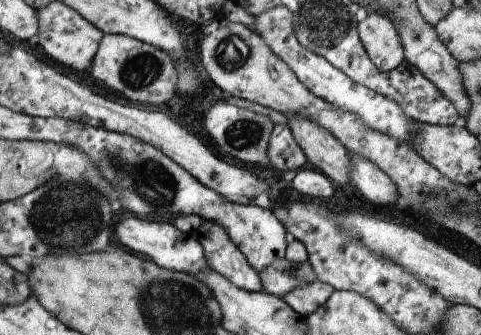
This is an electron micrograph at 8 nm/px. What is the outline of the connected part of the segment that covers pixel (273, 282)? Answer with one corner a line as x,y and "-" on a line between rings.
287,258
276,259
269,267
258,272
262,290
273,296
283,297
294,288
316,280
313,267
307,262
291,262

